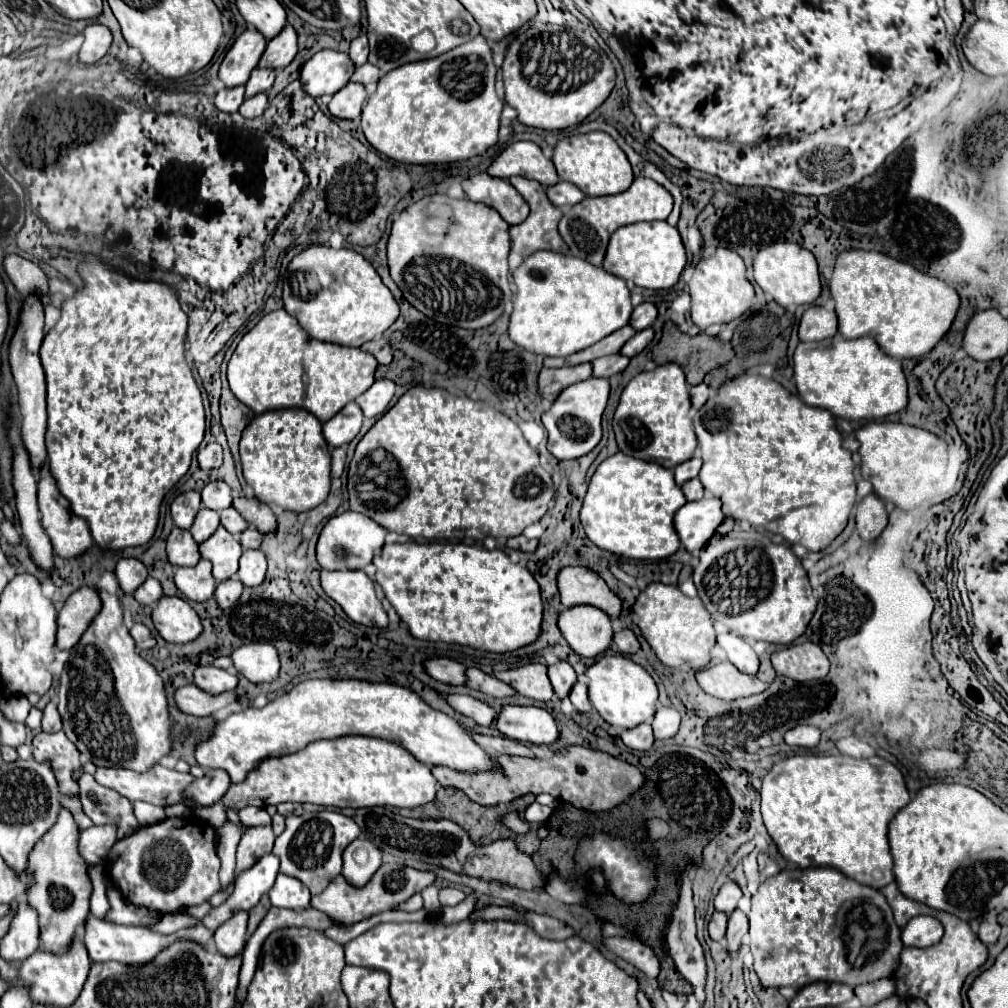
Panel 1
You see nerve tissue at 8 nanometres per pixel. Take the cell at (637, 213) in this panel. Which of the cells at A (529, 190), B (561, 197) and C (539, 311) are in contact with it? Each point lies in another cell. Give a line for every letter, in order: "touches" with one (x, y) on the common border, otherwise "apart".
A: touches (560, 234)
B: touches (574, 204)
C: touches (585, 260)

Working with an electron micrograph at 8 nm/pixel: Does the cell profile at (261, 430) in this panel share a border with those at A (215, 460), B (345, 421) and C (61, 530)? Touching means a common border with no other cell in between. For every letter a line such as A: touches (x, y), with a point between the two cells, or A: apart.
A: apart
B: touches (324, 436)
C: apart

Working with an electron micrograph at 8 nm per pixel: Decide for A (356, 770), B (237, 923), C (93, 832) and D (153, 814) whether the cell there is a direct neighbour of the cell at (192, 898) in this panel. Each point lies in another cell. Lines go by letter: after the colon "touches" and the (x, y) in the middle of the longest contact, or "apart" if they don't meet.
A: touches (204, 821)
B: apart
C: touches (108, 851)
D: touches (155, 822)

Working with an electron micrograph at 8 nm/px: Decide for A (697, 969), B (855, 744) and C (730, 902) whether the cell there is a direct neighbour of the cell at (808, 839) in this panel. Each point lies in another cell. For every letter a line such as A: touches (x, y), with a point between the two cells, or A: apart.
A: apart
B: touches (857, 758)
C: apart

